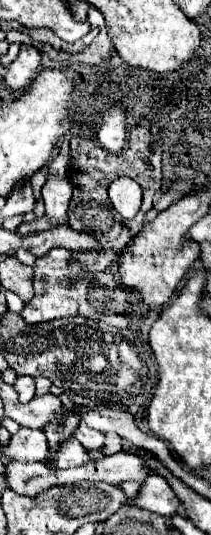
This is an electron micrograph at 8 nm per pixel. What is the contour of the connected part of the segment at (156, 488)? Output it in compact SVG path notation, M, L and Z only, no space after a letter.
M152 474L142 484L138 498L128 502L128 504L134 504L134 506L150 510L150 512L156 512L160 516L174 516L182 502L178 502L178 496L174 494L170 484L162 476Z

